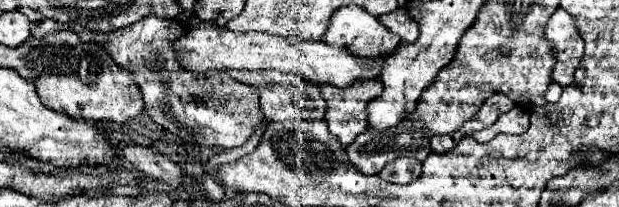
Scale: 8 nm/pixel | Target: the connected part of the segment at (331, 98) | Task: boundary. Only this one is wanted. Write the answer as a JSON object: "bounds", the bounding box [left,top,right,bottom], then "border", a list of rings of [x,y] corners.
{"bounds":[321,80,383,148],"border":[[[357,80],[351,88],[333,88],[329,84],[321,86],[323,100],[327,102],[325,122],[333,136],[339,138],[343,148],[347,148],[359,134],[363,134],[367,124],[367,102],[371,102],[383,84],[379,80]]]}

